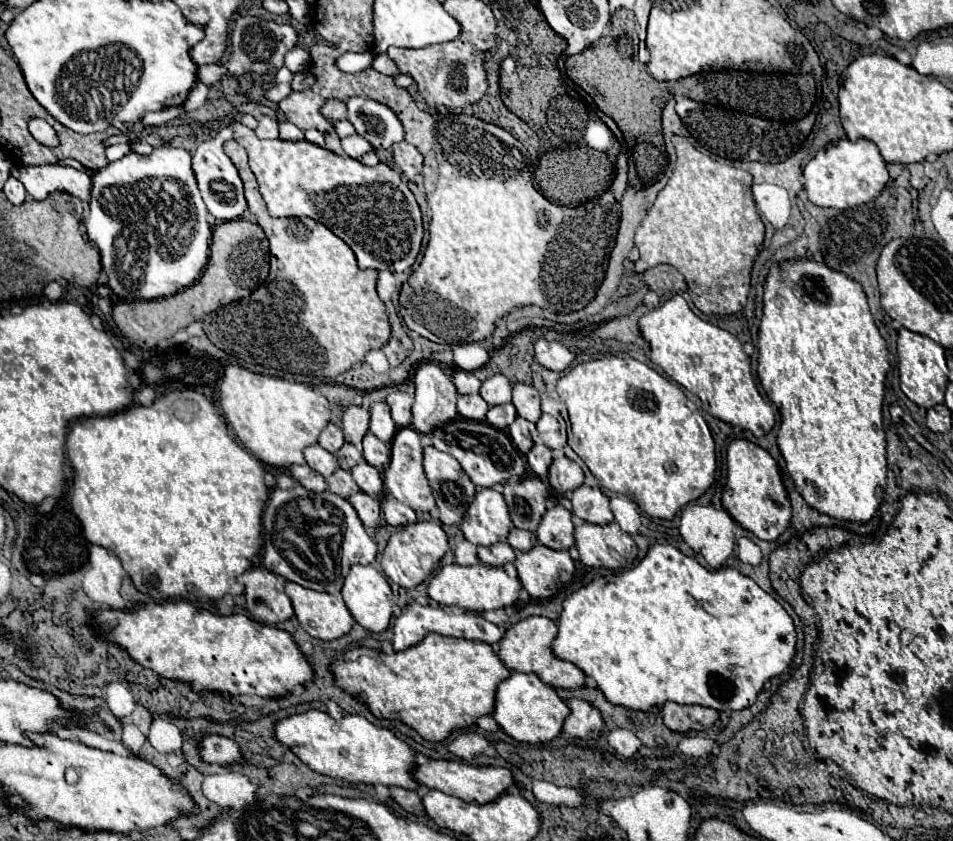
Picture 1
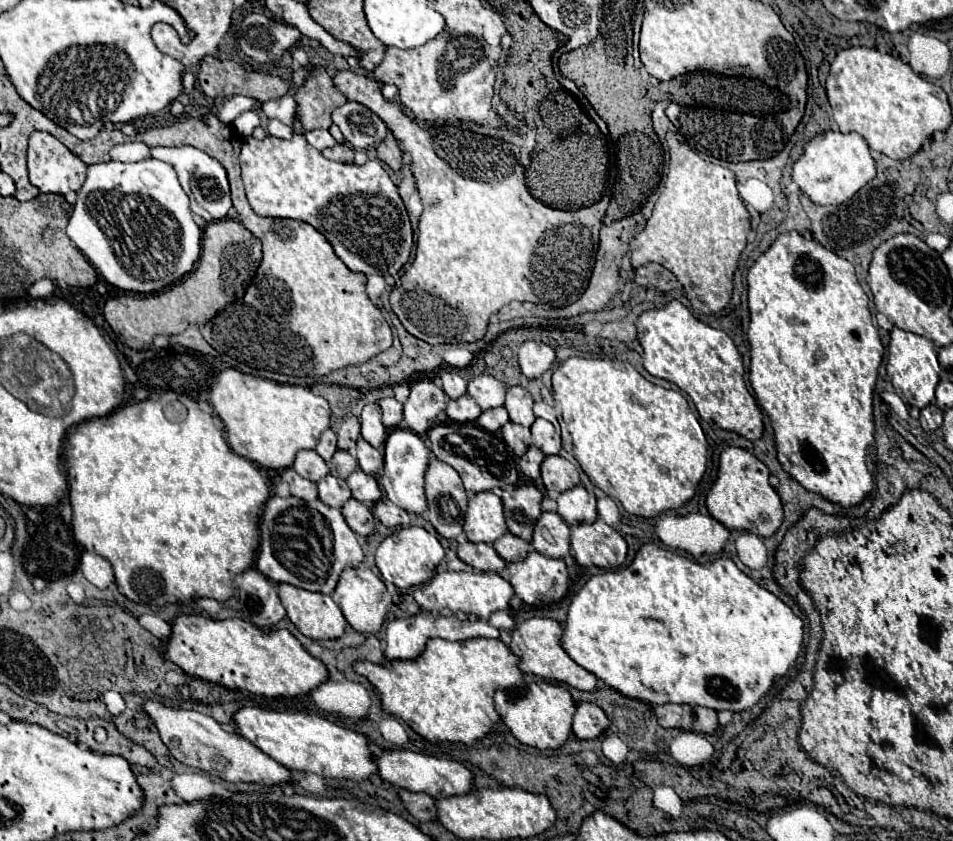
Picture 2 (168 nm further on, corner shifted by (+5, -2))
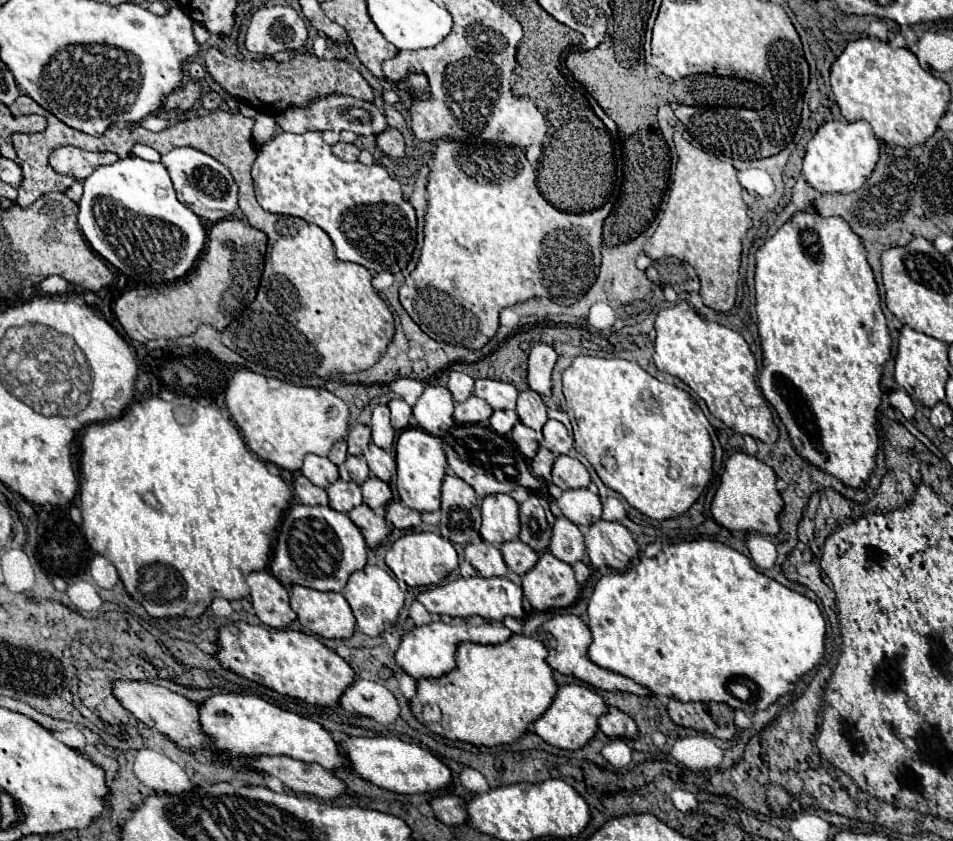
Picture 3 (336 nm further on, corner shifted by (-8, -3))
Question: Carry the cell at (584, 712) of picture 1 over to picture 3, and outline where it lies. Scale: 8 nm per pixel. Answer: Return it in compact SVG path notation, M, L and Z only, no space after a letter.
M609 707L605 715L599 717L599 731L605 737L629 737L629 739L637 739L637 725L635 721L625 715L623 711Z

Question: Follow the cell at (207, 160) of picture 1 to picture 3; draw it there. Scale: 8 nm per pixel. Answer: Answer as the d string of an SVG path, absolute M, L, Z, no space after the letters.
M175 147L161 157L161 163L171 175L179 201L213 211L227 211L227 215L233 215L233 211L237 209L237 183L231 177L229 169L211 155L193 147Z

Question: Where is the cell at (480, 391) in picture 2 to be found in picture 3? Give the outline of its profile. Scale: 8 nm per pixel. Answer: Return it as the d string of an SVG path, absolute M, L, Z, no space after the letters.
M475 379L475 395L485 399L493 409L515 409L517 389L511 383L495 379Z

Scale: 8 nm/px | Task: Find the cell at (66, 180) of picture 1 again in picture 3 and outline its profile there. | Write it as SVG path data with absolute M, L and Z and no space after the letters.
M63 145L51 151L49 163L61 175L71 175L75 181L83 183L97 167L111 165L119 157L115 153L89 153L73 145Z

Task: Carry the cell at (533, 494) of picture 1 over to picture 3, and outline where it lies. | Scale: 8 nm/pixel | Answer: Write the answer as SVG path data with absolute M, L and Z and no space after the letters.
M531 493L529 499L519 503L519 517L519 539L533 547L537 553L545 551L551 541L551 527L555 521L555 515L549 511L549 501L539 493Z

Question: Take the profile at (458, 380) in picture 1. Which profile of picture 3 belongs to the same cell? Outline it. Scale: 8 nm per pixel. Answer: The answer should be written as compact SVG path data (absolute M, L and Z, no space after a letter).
M453 371L453 373L449 375L447 387L449 387L453 399L459 401L459 403L465 401L465 399L469 399L469 397L473 395L473 379L471 379L469 375L465 375L465 373Z

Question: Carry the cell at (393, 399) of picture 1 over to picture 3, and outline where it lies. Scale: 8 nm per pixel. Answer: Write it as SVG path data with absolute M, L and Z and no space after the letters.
M393 399L389 403L389 409L391 409L391 425L393 429L397 431L403 431L409 427L409 421L411 421L411 405L407 405L403 399Z

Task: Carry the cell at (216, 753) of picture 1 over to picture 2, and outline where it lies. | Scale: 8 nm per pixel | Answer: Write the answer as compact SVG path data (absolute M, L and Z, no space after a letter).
M146 698L142 710L150 716L156 726L164 746L170 754L190 768L198 768L206 774L222 778L226 782L260 782L260 784L280 784L290 782L292 774L280 762L258 750L254 744L238 736L236 732L226 732L212 716L200 714L196 710L182 710L166 706L158 700Z

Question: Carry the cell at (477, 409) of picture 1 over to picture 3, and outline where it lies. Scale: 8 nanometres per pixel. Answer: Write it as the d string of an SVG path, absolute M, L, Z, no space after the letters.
M471 395L463 403L457 403L455 413L453 413L457 423L479 423L479 425L487 425L491 415L493 415L493 409L475 395Z

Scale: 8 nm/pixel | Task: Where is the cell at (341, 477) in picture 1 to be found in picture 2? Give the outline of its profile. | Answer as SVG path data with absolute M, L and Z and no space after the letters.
M328 474L326 478L322 478L322 482L318 482L318 498L332 508L342 508L346 500L350 500L350 488L346 484L346 480L336 478L332 474Z

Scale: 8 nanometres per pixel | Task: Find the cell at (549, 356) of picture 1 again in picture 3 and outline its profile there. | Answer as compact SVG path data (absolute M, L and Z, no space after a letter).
M537 343L529 351L529 389L539 395L551 395L551 371L557 363L559 355L547 343Z

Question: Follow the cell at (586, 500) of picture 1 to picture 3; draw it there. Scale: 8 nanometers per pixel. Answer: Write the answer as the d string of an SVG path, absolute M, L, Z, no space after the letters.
M571 489L563 491L557 499L563 515L575 525L591 525L601 519L601 499L589 489Z

